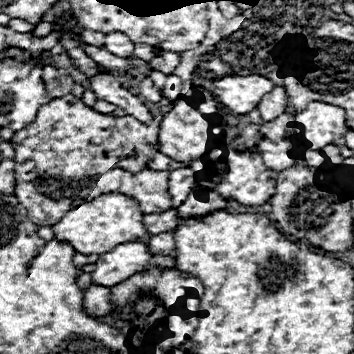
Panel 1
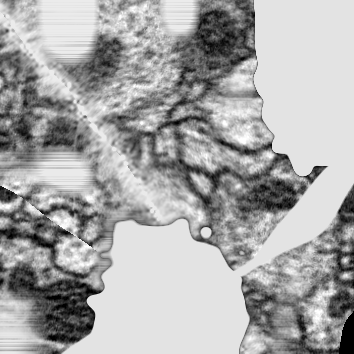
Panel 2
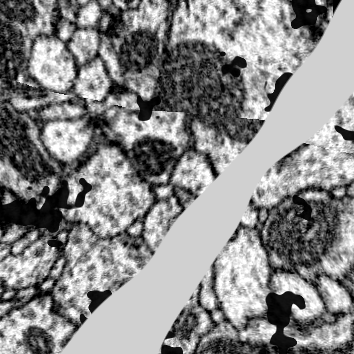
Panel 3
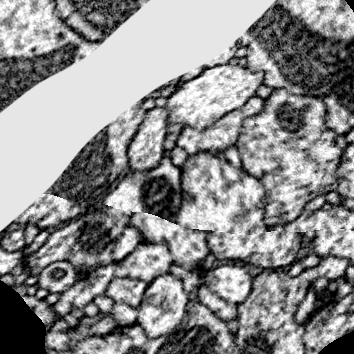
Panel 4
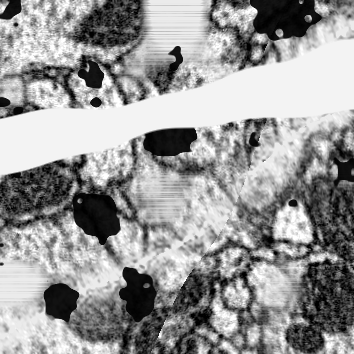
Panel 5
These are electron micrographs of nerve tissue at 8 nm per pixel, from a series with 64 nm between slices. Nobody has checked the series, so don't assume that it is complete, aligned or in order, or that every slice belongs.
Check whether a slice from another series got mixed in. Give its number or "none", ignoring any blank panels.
none

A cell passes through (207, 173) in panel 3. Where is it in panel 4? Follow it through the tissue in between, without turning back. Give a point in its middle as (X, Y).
(145, 149)

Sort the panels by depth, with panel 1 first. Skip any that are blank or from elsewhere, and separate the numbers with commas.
1, 2, 5, 3, 4

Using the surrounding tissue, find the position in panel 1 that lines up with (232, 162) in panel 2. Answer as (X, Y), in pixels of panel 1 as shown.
(125, 181)

